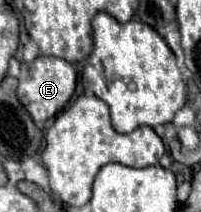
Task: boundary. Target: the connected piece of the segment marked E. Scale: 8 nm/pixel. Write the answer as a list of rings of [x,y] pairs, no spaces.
[[[38,55],[30,63],[22,63],[20,67],[20,95],[18,101],[26,107],[34,123],[42,129],[46,119],[54,118],[59,111],[64,109],[64,105],[70,101],[72,93],[76,89],[76,71],[74,67],[60,59],[60,57],[46,57]]]

